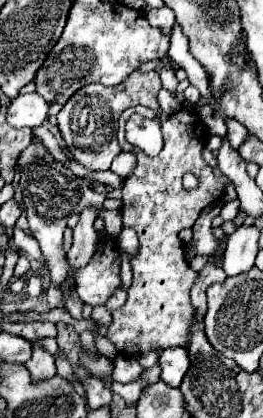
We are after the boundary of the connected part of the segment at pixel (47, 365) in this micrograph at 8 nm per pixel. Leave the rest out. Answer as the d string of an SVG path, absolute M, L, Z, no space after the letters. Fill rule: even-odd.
M34 346L32 358L30 358L30 362L26 362L26 368L30 370L30 378L32 378L34 384L50 380L56 374L56 366L54 366L52 354L48 354L46 350L42 350L38 346Z

